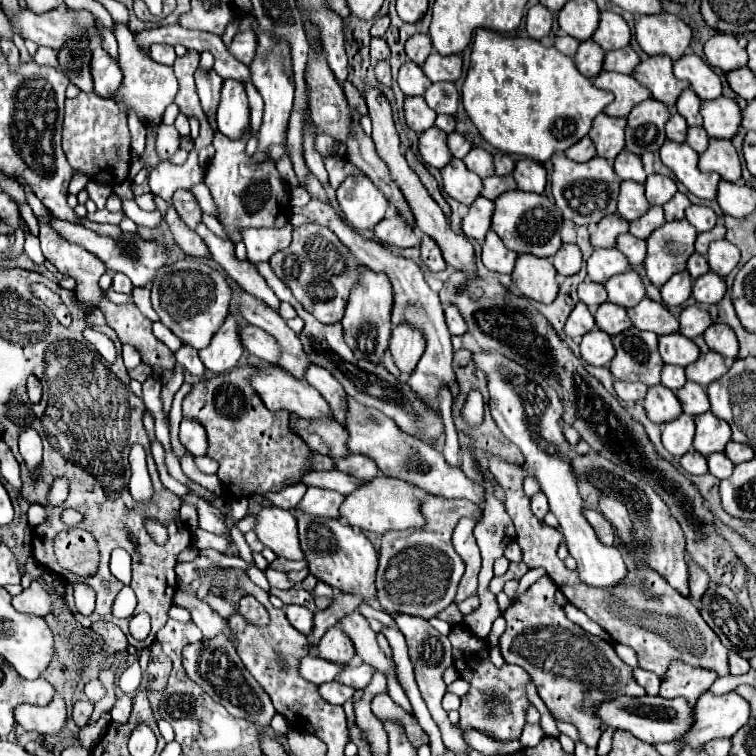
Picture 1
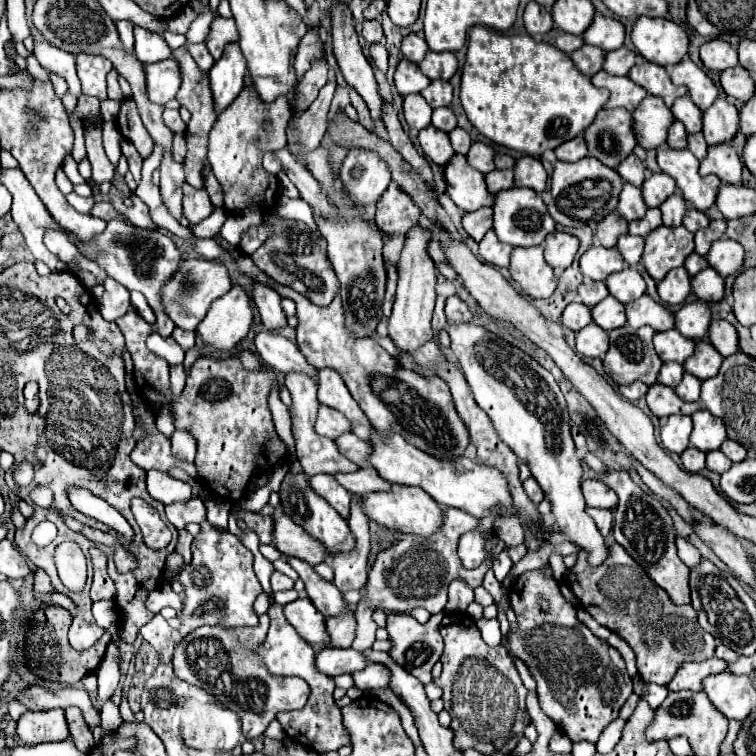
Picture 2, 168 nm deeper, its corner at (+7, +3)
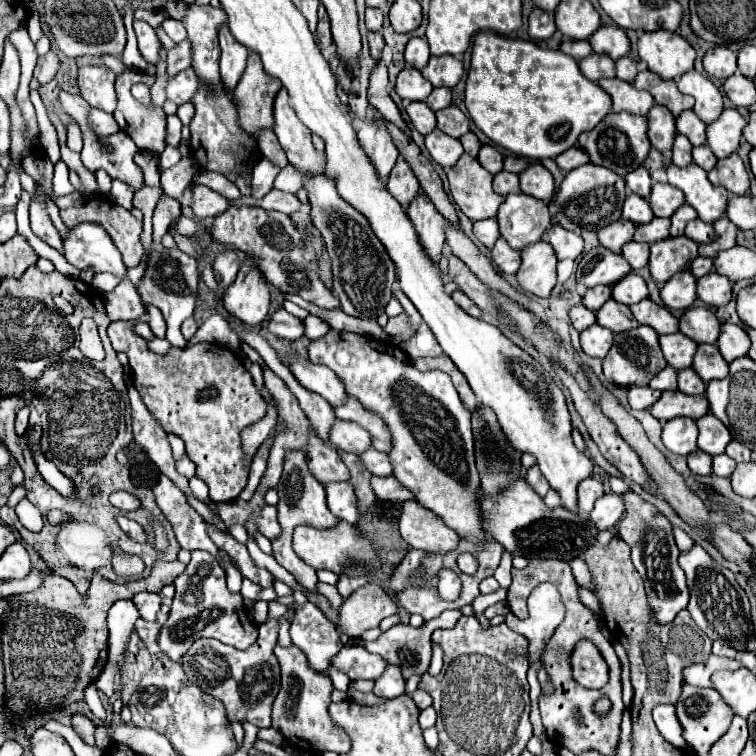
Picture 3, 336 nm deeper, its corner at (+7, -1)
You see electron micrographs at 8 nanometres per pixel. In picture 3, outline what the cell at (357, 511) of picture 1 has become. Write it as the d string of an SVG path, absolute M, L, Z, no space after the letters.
M408 501L402 505L400 533L412 549L440 555L454 551L460 541L456 531L446 527L446 523L434 511L426 509L418 501Z

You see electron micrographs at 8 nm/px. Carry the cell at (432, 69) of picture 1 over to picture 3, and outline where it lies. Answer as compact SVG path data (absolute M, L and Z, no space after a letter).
M452 55L430 57L428 65L422 69L422 75L434 87L454 87L464 75L464 63L462 59L452 57Z

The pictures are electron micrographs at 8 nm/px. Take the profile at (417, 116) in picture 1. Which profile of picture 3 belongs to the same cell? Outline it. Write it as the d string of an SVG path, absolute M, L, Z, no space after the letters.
M414 101L406 107L406 113L410 117L410 121L414 123L414 127L422 133L428 135L434 127L436 127L436 115L430 111L430 107L422 101Z

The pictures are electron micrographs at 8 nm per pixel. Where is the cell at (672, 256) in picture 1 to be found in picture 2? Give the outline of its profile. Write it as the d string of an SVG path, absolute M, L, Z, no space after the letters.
M660 225L648 233L644 241L646 247L642 253L642 265L656 283L662 281L670 269L680 267L686 255L694 251L694 233L690 233L684 225Z

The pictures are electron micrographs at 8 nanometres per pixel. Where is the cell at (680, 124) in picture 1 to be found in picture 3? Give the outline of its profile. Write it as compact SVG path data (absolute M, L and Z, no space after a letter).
M676 135L674 149L672 149L672 163L678 167L686 167L692 163L692 143L684 135Z

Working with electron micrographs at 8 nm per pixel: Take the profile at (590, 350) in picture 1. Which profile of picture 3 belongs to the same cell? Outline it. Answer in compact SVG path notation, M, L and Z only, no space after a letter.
M594 323L584 333L580 333L582 351L590 357L602 359L608 353L608 349L612 347L612 337L614 337L614 333L610 329L604 329L598 323Z

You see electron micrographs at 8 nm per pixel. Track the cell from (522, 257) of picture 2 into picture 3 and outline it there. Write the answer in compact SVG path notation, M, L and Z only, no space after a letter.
M546 239L530 243L522 249L522 267L516 273L524 291L548 297L556 285L556 251Z

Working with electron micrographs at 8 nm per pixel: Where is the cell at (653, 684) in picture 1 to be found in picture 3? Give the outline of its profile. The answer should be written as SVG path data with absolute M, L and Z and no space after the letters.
M658 705L654 709L654 723L660 731L660 735L672 743L674 747L678 749L686 749L686 751L692 751L692 747L686 743L686 739L682 737L682 725L676 717L676 709L672 705Z

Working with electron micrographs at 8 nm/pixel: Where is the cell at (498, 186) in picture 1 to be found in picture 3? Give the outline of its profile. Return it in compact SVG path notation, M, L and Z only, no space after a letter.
M500 171L498 175L494 175L494 191L500 193L500 195L520 193L518 175L516 173L508 173L508 171Z

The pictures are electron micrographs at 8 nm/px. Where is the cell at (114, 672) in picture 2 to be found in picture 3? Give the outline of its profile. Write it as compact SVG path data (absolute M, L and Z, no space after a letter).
M130 599L116 601L108 613L108 629L110 629L108 651L110 651L110 659L114 659L118 665L122 663L122 653L126 649L126 641L128 641L138 617L140 615L134 609L134 603Z

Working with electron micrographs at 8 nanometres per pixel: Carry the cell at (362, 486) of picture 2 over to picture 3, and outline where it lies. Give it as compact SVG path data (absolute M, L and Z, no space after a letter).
M372 477L372 489L380 501L404 503L416 499L412 491L408 491L396 477Z

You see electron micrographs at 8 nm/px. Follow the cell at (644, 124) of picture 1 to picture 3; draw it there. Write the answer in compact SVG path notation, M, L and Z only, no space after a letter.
M654 105L648 113L648 139L654 149L670 151L676 137L676 119L662 105Z

